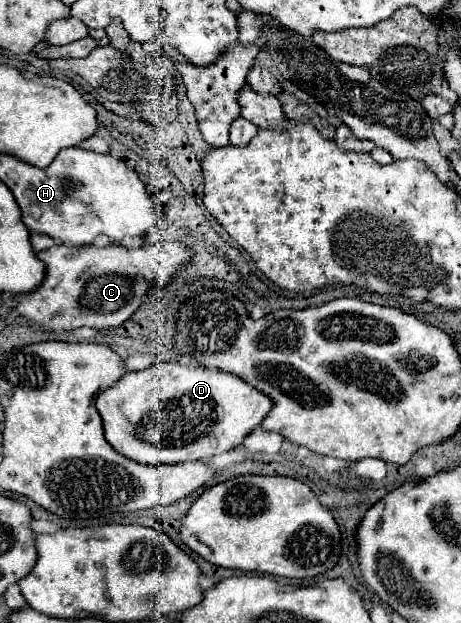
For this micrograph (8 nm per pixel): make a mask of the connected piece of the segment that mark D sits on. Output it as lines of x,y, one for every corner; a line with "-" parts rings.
160,362
146,370
124,374
118,382
98,394
96,408
102,416
104,438
116,452
138,464
180,464
206,460
240,446
242,440
270,412
270,402
272,400
268,396
264,396
238,376
208,368
188,368
180,364

